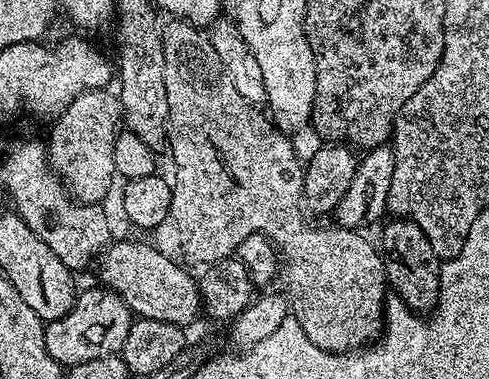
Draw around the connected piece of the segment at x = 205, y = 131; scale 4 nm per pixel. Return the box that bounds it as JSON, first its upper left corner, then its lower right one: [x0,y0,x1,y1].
[161,20,387,354]

